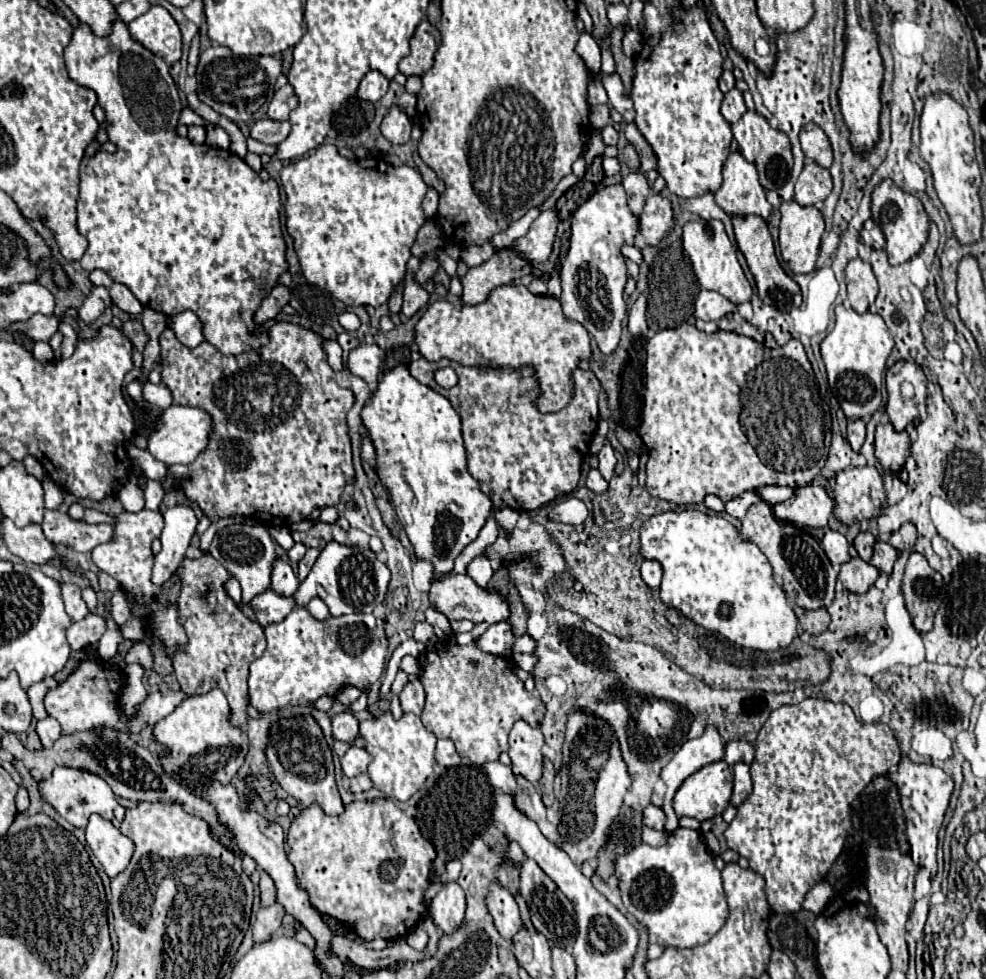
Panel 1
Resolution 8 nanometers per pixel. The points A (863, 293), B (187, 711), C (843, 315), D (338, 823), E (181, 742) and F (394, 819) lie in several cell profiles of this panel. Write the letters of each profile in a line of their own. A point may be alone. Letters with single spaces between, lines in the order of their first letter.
A
B E
C
D F

